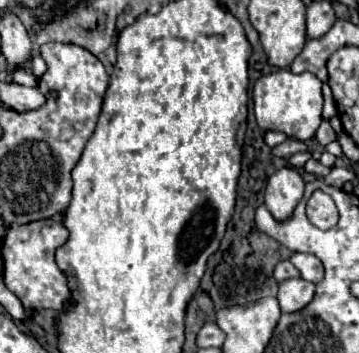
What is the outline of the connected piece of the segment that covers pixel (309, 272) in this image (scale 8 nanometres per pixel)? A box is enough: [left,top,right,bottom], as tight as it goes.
[291,253,323,283]

